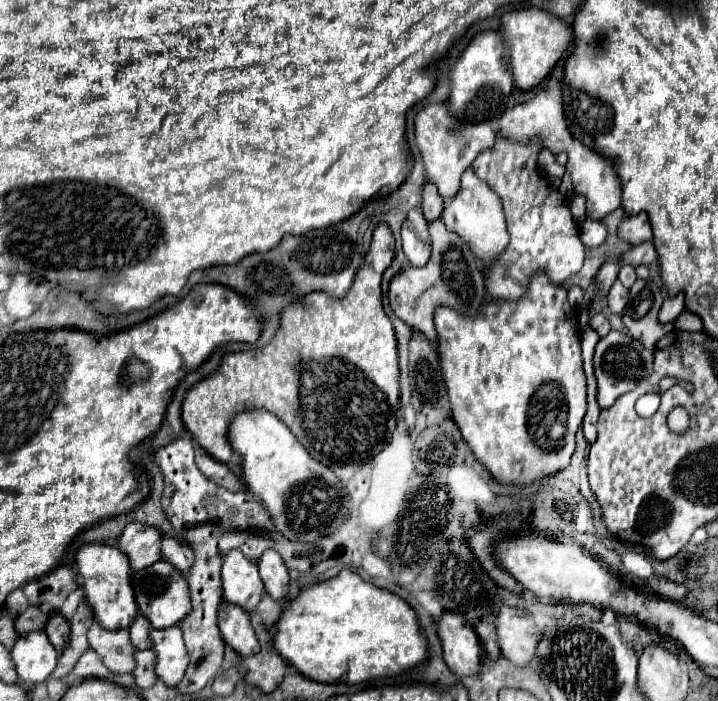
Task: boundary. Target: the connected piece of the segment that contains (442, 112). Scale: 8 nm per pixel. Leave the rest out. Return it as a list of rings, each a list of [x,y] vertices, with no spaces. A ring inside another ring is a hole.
[[[429,104],[415,116],[415,140],[421,150],[427,178],[431,184],[439,188],[439,194],[443,198],[453,198],[459,190],[461,174],[473,164],[479,152],[491,148],[495,144],[497,132],[491,126],[491,122],[479,122],[479,124],[467,124],[459,122],[455,116],[447,114],[445,104]]]

